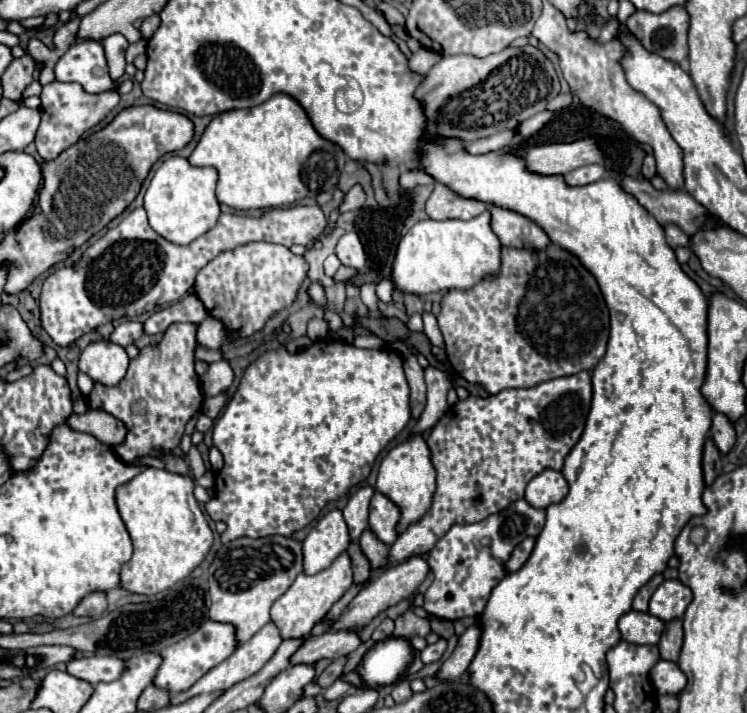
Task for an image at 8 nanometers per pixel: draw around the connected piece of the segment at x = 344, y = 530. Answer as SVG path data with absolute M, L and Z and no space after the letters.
M340 509L328 511L306 535L304 547L304 573L314 575L332 565L332 561L350 545L348 525Z

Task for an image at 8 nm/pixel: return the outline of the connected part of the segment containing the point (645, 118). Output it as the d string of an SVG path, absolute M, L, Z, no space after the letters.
M544 1L544 11L538 17L532 35L554 51L560 57L562 77L566 79L570 93L582 101L582 105L618 121L632 137L640 143L646 143L654 149L658 175L668 183L672 189L682 189L682 151L668 133L660 109L642 93L630 87L626 81L626 73L622 73L622 57L626 57L626 47L620 39L612 39L608 43L598 43L586 31L570 31L566 25L566 17L562 11L554 9L550 1Z

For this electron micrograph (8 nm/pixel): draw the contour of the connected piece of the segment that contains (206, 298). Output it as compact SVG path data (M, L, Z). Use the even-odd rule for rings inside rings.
M260 241L220 253L202 267L194 281L194 293L204 303L208 315L224 325L228 341L236 341L262 331L272 315L290 307L306 277L308 261L302 255L294 255L284 245Z

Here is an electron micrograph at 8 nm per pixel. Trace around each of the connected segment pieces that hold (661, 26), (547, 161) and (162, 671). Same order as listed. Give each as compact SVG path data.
M680 5L660 15L636 11L626 21L628 33L648 53L658 53L674 63L682 63L688 57L688 25L690 15Z
M594 139L542 145L526 153L526 169L538 175L566 175L572 169L592 163L602 163L602 151Z
M206 621L200 629L196 629L190 637L162 649L162 665L158 669L158 675L154 677L154 685L168 689L170 693L180 693L190 689L202 675L206 675L212 667L216 667L218 663L222 663L224 659L230 657L230 653L234 653L234 649L238 647L238 639L236 639L236 629L230 623L220 623L220 621Z

